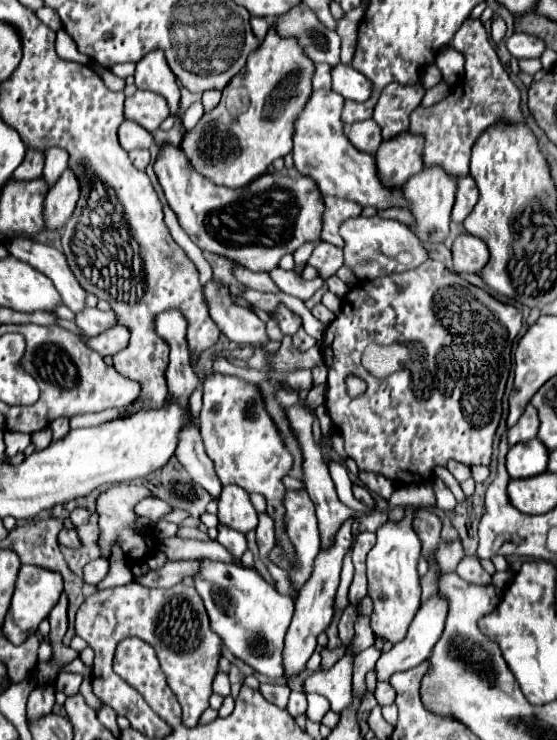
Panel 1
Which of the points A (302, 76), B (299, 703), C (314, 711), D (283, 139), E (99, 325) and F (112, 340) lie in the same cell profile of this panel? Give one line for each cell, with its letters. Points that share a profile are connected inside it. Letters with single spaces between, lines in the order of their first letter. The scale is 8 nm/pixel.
A D
B
C
E
F

